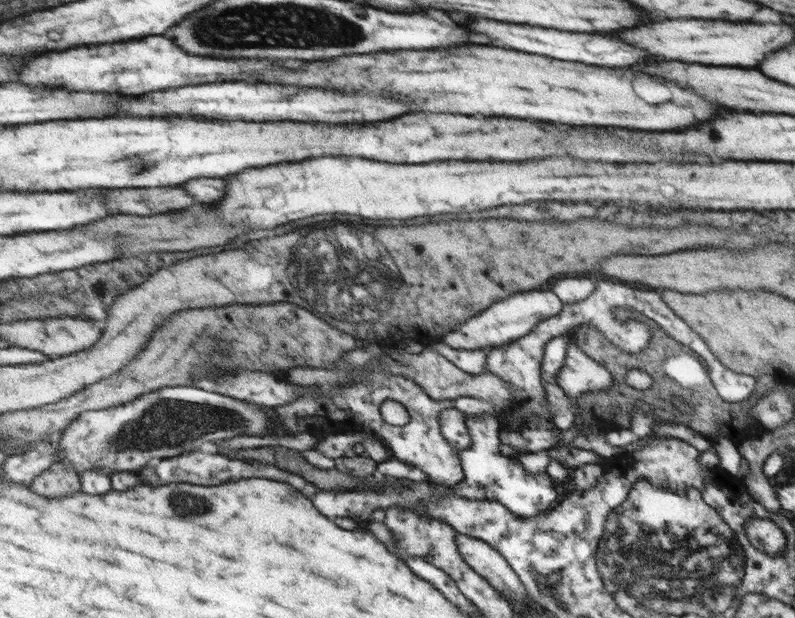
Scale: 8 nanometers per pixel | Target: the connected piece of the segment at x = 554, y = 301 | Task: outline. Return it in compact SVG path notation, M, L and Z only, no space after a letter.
M524 290L517 292L513 296L506 297L505 300L491 304L485 312L480 312L479 316L472 316L463 324L456 326L453 331L446 332L441 341L455 350L485 349L506 345L516 338L525 336L525 333L541 320L559 314L561 305L563 304L551 291Z

